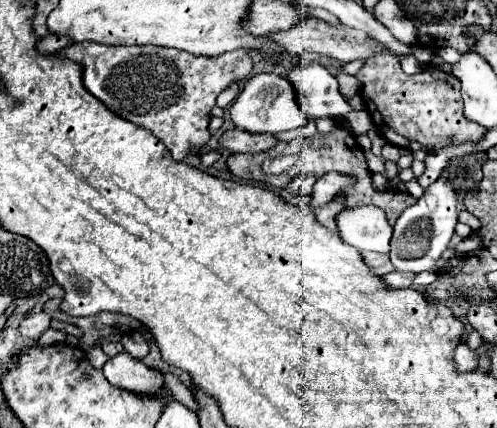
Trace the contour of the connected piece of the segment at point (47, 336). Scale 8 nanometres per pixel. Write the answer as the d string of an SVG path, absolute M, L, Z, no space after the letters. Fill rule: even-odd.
M48 328L42 336L40 336L40 346L50 346L54 342L64 342L66 340L66 334L60 332L60 330L54 330L54 328Z

